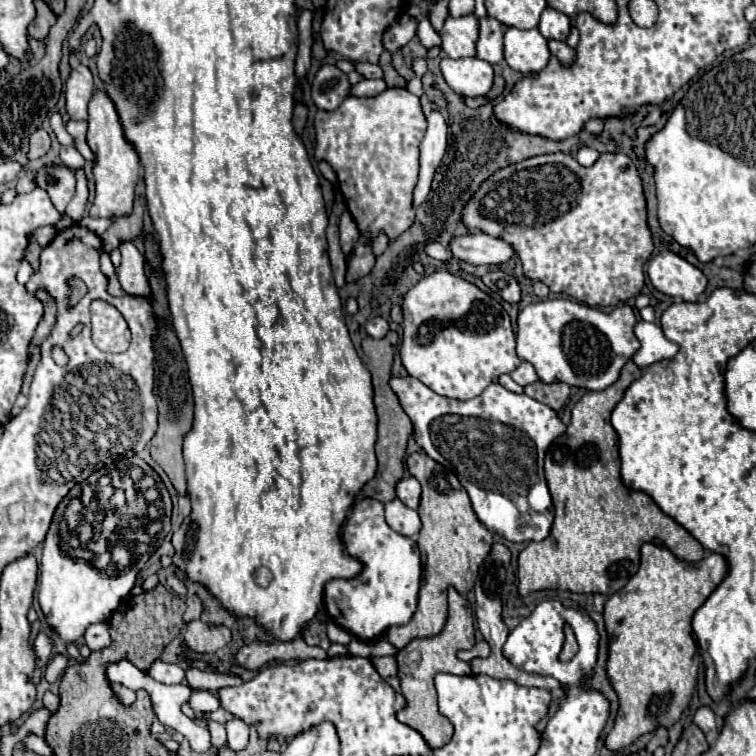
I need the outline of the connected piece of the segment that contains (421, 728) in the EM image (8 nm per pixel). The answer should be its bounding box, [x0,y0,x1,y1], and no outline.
[347,588,475,750]

